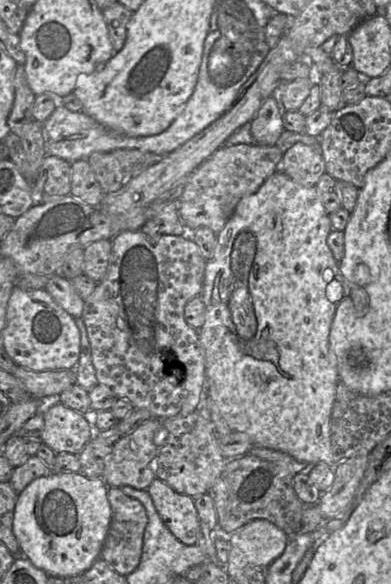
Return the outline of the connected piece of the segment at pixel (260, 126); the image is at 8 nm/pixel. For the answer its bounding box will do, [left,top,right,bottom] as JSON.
[250,94,284,146]

